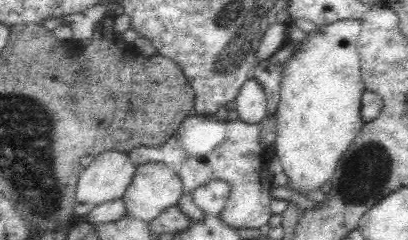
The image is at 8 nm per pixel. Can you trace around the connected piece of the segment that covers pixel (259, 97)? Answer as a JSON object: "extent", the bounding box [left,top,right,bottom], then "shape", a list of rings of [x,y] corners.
{"extent":[235,78,267,125],"shape":[[[249,78],[235,99],[239,118],[248,125],[260,123],[267,115],[267,98],[260,83]]]}

